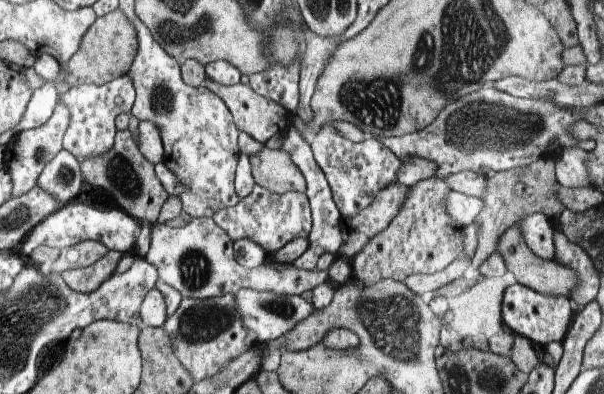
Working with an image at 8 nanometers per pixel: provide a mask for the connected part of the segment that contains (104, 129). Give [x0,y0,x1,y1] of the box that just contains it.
[60,74,135,163]

